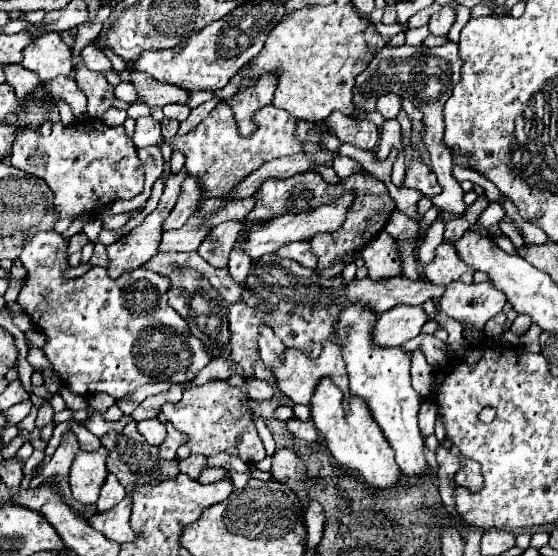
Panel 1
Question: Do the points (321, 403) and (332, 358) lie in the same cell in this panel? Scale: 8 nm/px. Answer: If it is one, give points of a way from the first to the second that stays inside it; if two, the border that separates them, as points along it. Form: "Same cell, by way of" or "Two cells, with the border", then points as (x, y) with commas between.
Two cells, with the border (309, 406), (318, 384), (324, 378), (329, 378), (342, 391), (342, 403), (345, 409)

